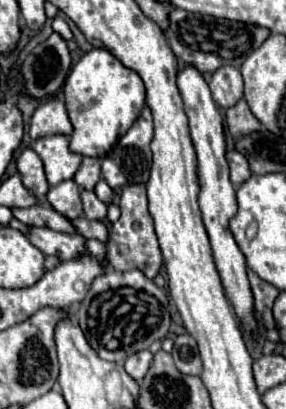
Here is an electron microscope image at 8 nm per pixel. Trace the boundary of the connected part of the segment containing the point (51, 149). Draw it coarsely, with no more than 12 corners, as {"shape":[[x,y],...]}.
{"shape":[[62,134],[34,140],[50,186],[72,178],[82,156]]}

